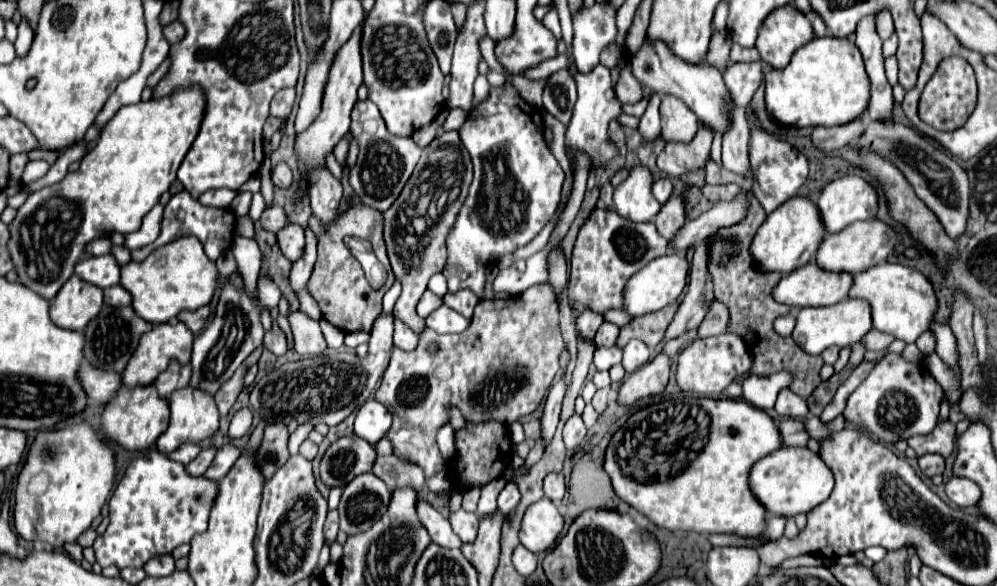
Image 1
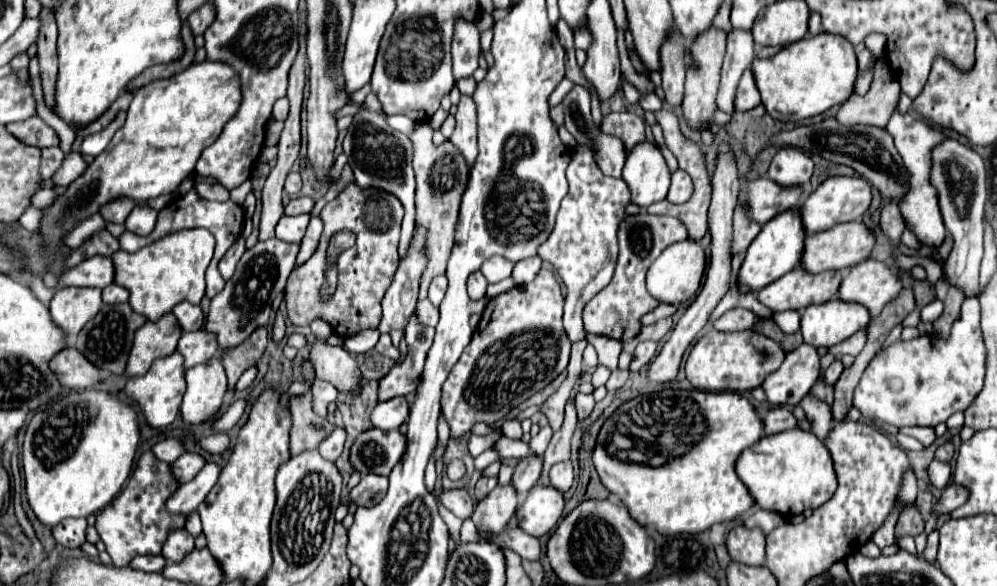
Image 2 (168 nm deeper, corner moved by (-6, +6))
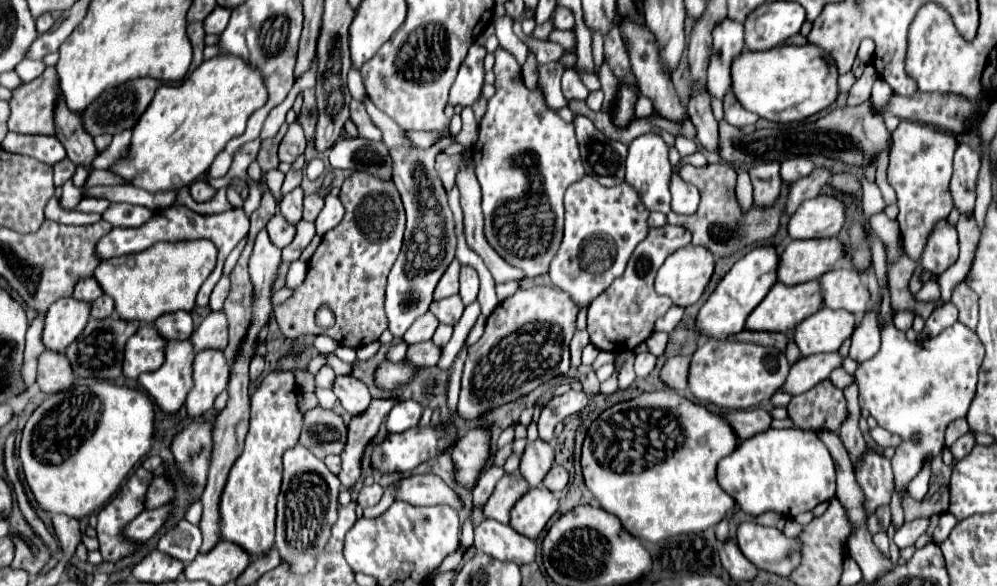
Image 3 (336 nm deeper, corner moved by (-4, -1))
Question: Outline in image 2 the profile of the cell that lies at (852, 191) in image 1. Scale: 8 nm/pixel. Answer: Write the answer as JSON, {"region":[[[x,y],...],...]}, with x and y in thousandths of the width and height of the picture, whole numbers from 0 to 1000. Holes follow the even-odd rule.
{"region":[[[839,299],[830,302],[804,350],[804,377],[808,398],[822,398],[830,394],[841,381],[849,377],[863,377],[867,363],[873,357],[875,346],[875,319],[871,316],[869,305],[865,302],[849,302],[849,299]]]}

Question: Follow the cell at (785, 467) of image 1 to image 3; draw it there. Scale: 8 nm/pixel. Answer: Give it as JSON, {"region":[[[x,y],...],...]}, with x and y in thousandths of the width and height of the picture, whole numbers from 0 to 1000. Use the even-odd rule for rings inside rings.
{"region":[[[772,730],[740,754],[738,768],[722,785],[718,816],[722,833],[736,850],[738,863],[752,881],[782,874],[788,884],[796,884],[832,853],[839,840],[839,799],[830,765],[820,741],[800,730]]]}

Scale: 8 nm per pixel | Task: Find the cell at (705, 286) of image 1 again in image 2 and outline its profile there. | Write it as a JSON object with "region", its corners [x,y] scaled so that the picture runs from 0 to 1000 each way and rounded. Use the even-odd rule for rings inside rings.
{"region":[[[740,353],[736,360],[736,381],[734,381],[734,422],[732,432],[734,439],[738,432],[746,432],[750,425],[750,418],[754,415],[754,408],[760,401],[762,384],[756,384],[754,377],[748,377],[748,367],[744,363],[744,353]]]}

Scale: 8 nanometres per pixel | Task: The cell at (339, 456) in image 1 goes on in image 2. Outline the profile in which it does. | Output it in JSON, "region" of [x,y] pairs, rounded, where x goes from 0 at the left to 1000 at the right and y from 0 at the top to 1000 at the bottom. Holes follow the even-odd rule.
{"region":[[[369,732],[361,739],[351,766],[351,794],[367,811],[389,811],[407,766],[407,746],[401,735]]]}

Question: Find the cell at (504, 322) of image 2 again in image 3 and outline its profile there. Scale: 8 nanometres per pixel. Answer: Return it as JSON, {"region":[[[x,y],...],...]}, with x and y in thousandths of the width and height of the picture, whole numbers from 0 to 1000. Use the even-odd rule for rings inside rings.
{"region":[[[554,488],[520,495],[502,515],[487,549],[483,577],[469,594],[463,638],[459,703],[465,713],[479,713],[487,700],[514,686],[572,628],[572,580],[578,567],[578,515]]]}

